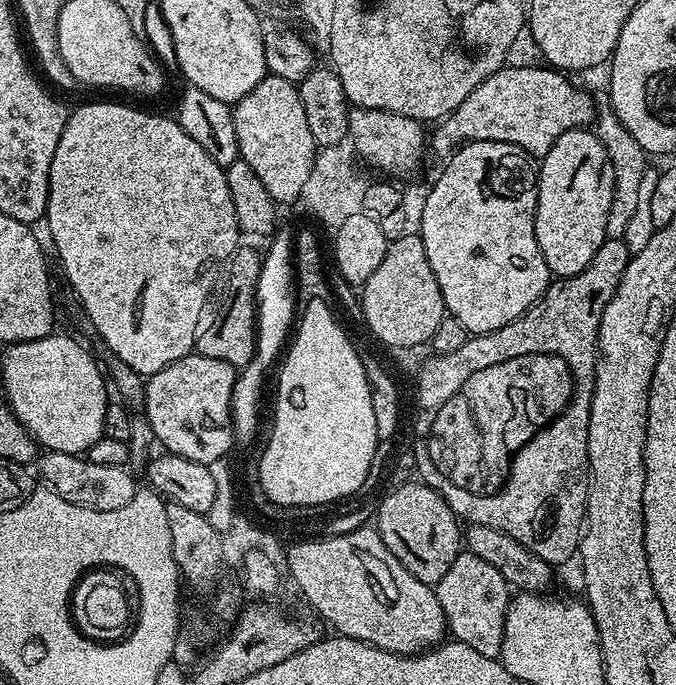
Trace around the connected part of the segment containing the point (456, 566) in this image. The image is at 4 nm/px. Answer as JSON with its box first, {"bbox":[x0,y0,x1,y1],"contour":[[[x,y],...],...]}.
{"bbox":[434,550,510,658],"contour":[[[464,550],[454,558],[450,570],[442,574],[434,587],[451,639],[466,642],[466,646],[478,650],[478,654],[486,654],[486,658],[499,657],[510,603],[510,585],[504,581],[502,574],[498,574],[490,562],[482,562],[482,558]]]}

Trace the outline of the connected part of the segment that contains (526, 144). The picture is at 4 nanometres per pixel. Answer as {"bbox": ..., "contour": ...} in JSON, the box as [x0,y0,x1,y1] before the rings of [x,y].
{"bbox":[430,67,594,158],"contour":[[[551,67],[498,69],[468,95],[466,102],[439,121],[430,144],[443,154],[451,153],[469,140],[510,142],[526,150],[533,158],[542,158],[566,130],[591,125],[594,120],[594,100],[571,84],[565,73]]]}

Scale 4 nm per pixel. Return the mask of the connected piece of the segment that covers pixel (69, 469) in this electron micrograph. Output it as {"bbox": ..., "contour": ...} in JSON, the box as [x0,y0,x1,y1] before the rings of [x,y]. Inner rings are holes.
{"bbox":[39,451,138,512],"contour":[[[49,451],[41,455],[39,464],[45,479],[43,481],[60,497],[66,498],[71,504],[94,508],[99,512],[125,508],[138,490],[137,479],[123,465],[103,466],[90,462],[83,455]]]}

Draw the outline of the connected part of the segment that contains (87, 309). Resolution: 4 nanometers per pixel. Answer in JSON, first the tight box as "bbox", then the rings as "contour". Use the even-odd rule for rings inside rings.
{"bbox":[46,104,242,378],"contour":[[[84,104],[81,108],[72,108],[68,113],[68,121],[62,130],[62,138],[58,138],[58,150],[54,150],[54,162],[50,162],[50,178],[48,179],[48,210],[46,213],[46,225],[48,224],[48,232],[52,235],[52,244],[56,247],[56,252],[60,255],[60,264],[64,267],[64,276],[68,279],[70,287],[76,291],[76,296],[80,299],[80,304],[84,307],[84,312],[88,315],[90,323],[96,327],[98,335],[104,339],[104,344],[109,349],[111,355],[122,358],[122,362],[126,362],[126,366],[130,366],[130,370],[139,372],[141,376],[147,378],[152,376],[158,370],[162,370],[166,366],[170,366],[174,362],[178,362],[182,357],[189,355],[195,349],[196,338],[202,327],[202,319],[200,315],[204,312],[204,303],[208,300],[208,295],[212,292],[212,275],[216,272],[216,267],[227,265],[233,254],[235,254],[238,245],[242,240],[242,233],[238,226],[238,218],[234,218],[234,202],[230,202],[230,186],[226,186],[226,174],[224,169],[218,166],[218,162],[214,162],[214,158],[210,158],[210,154],[206,154],[206,150],[202,150],[202,146],[198,146],[198,142],[194,142],[194,138],[190,138],[190,134],[186,134],[186,130],[182,130],[182,126],[177,124],[171,115],[155,116],[152,112],[143,112],[140,108],[131,108],[128,104]]]}

